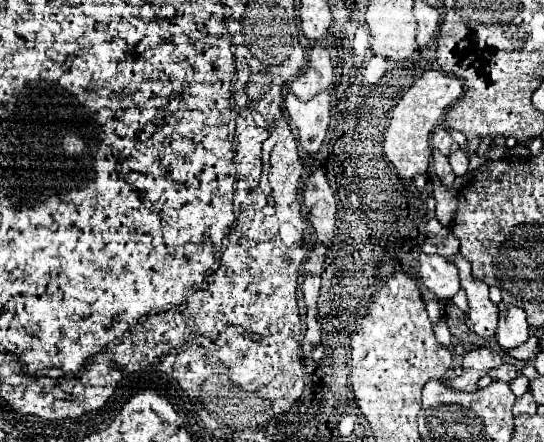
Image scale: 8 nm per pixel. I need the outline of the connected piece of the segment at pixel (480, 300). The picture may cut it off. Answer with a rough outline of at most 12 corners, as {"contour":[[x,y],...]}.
{"contour":[[454,257],[460,283],[468,297],[466,327],[492,337],[498,307],[488,285],[472,277],[470,263]]}

